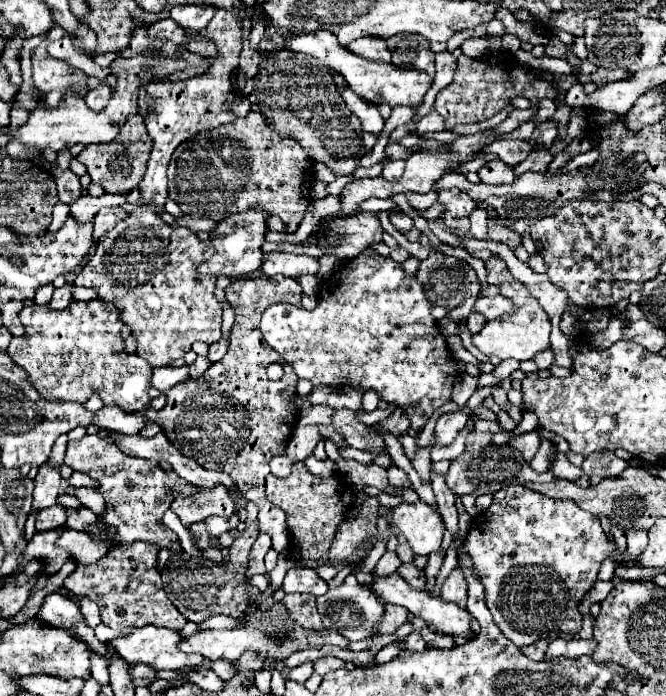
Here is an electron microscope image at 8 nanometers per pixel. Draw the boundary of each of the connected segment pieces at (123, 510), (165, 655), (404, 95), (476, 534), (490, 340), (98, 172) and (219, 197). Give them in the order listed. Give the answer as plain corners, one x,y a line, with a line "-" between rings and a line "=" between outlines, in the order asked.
86,435
78,441
70,441
66,449
64,463
76,471
88,473
94,481
98,481
100,491
104,493
108,513
100,517
100,529
108,529
100,533
92,529
96,539
104,537
110,547
132,543
132,541
150,541
154,545
170,547
172,541
178,541
178,535
162,529
162,515
172,503
172,491
178,493
196,493
196,487
184,479
180,479
174,471
164,471
156,461
138,459
122,453
112,439
100,435
=
144,625
130,635
116,637
110,643
120,657
130,663
148,663
154,669
190,669
200,667
204,657
194,653
182,653
180,643
184,637
176,629
=
316,29
316,31
306,33
306,35
286,33
282,37
282,43
290,51
306,53
306,55
312,55
312,57
320,59
320,63
324,63
328,69
340,73
346,79
346,83
352,87
352,91
356,95
360,95
362,99
366,99
370,103
382,103
382,101
386,101
390,107
394,107
394,105
416,107
416,105
422,103
424,93
432,85
430,77
426,73
422,73
422,71
402,69
402,67
396,67
392,63
382,63
382,61
370,61
370,59
364,59
364,57
348,51
346,47
342,47
338,43
336,35
330,33
330,31
326,31
326,29
=
524,485
502,487
494,493
492,505
472,519
468,537
464,541
464,551
474,563
474,575
478,575
484,585
484,599
496,625
504,637
518,647
532,645
544,637
556,639
560,633
576,633
582,627
578,603
594,585
604,557
612,555
616,563
632,561
626,553
616,553
616,545
608,541
598,517
580,509
574,501
552,499
542,493
534,493
=
492,257
490,261
486,261
486,267
488,267
488,277
486,281
490,285
498,285
500,287
500,293
510,297
514,303
516,303
516,313
508,315
508,317
500,317
500,319
486,321
486,325
482,327
480,333
472,335
472,343
488,357
496,355
500,359
518,359
518,361
526,361
526,359
532,359
538,351
544,351
550,347
550,319
548,315
544,313
544,309
536,303
536,299
530,295
530,291
520,283
516,281
510,271
506,269
504,261
498,259
498,257
=
135,114
127,118
126,123
122,125
122,131
116,135
114,141
110,141
108,145
86,145
84,151
78,155
78,161
82,161
88,167
88,175
92,177
92,181
102,185
106,193
126,195
128,191
140,185
150,151
152,151
152,139
148,135
144,119
=
250,111
246,117
218,127
218,133
210,133
208,143
206,133
180,143
168,165
170,197
180,205
182,213
222,221
232,213
258,205
284,221
284,233
294,233
304,219
312,181
310,157
296,141
272,131
260,111

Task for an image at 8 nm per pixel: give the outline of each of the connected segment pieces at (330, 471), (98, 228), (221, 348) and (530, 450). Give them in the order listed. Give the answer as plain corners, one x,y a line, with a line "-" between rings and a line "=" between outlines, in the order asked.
313,455
306,458
304,461
307,469
320,478
332,477
339,473
337,464
330,459
317,460
=
106,207
106,209
100,209
94,217
94,239
100,239
108,229
112,229
120,219
124,219
128,213
118,209
118,207
=
222,341
222,343
212,343
212,345
210,345
210,349
208,349
206,359
208,359
208,361
212,361
212,363
216,363
216,361
220,361
220,359
224,357
226,349
228,349
228,341
=
532,431
532,433
520,435
518,439
510,441
510,445
512,445
514,449
518,449
526,461
532,461
532,457
536,455
536,451
538,451
538,447
540,447
540,437

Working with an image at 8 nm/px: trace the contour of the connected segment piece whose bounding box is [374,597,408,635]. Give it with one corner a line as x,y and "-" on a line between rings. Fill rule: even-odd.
378,597
378,601
384,605
384,615
380,617
378,625
374,627
374,631
378,635
382,635
382,633
394,633
398,627
402,627
408,621
408,609
398,607
398,605
390,605
382,597

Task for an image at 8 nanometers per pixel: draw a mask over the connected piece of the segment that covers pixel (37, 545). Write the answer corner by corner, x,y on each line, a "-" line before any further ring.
66,527
36,531
34,537
30,539
28,549
24,551
24,561
30,561
32,557
48,557
48,561
52,561
52,569
48,569
48,573
38,573
38,575
52,575
66,563
68,551
56,545
64,531
66,531

